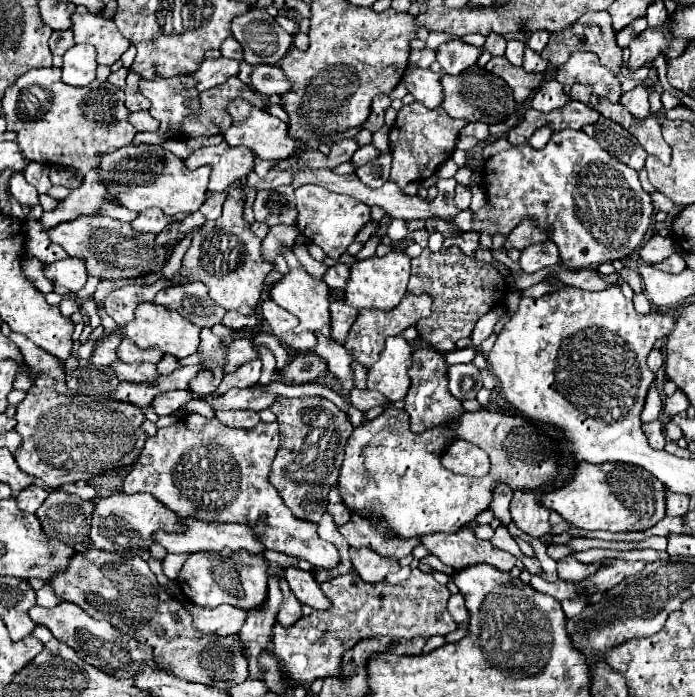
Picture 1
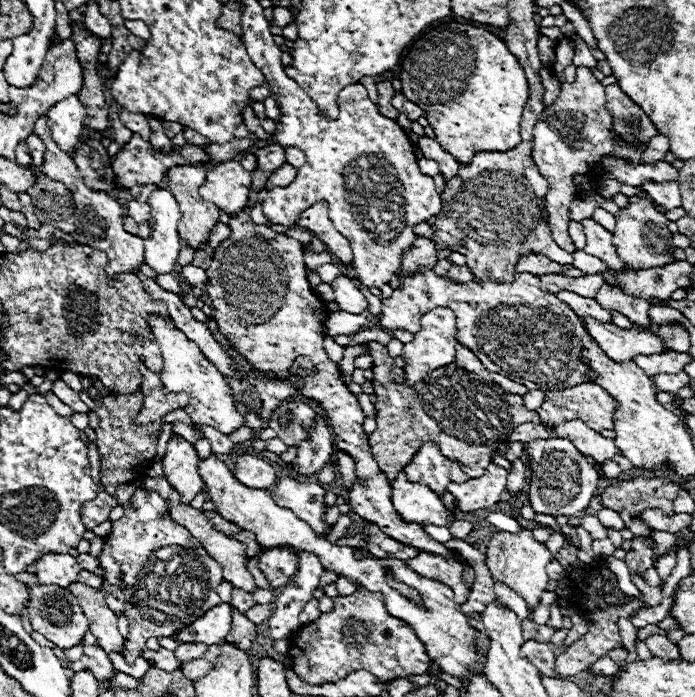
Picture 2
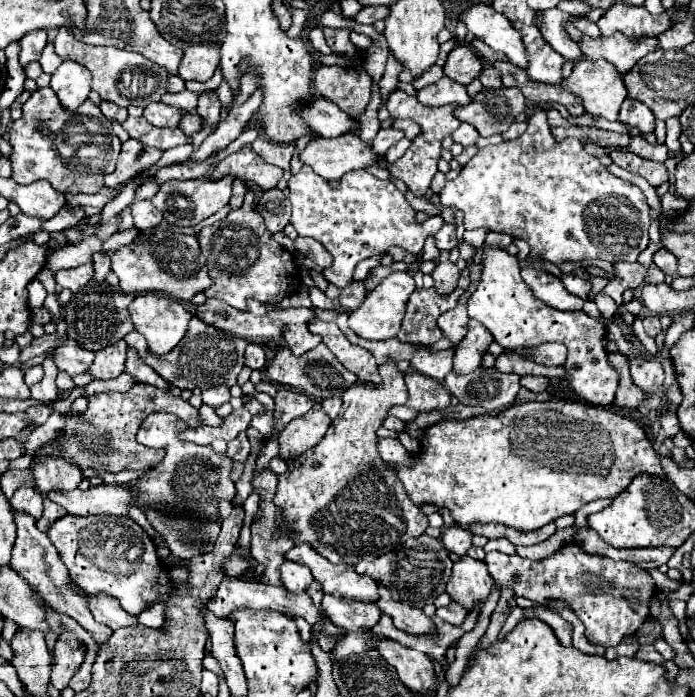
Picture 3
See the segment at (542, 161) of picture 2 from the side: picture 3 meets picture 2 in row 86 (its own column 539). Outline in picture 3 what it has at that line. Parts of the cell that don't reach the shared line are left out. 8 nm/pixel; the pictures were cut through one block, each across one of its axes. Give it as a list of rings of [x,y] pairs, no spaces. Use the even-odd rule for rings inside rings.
[[[566,544],[554,556],[532,562],[520,556],[506,556],[500,552],[486,554],[490,576],[504,588],[514,580],[514,596],[524,596],[536,604],[546,606],[548,600],[566,602],[586,626],[586,638],[604,648],[620,644],[620,640],[634,636],[636,630],[652,616],[650,604],[656,592],[652,576],[642,570],[642,586],[638,570],[630,562],[614,562],[606,556],[588,554],[578,544]],[[612,584],[612,588],[608,588]],[[640,588],[640,590],[638,590]]]

